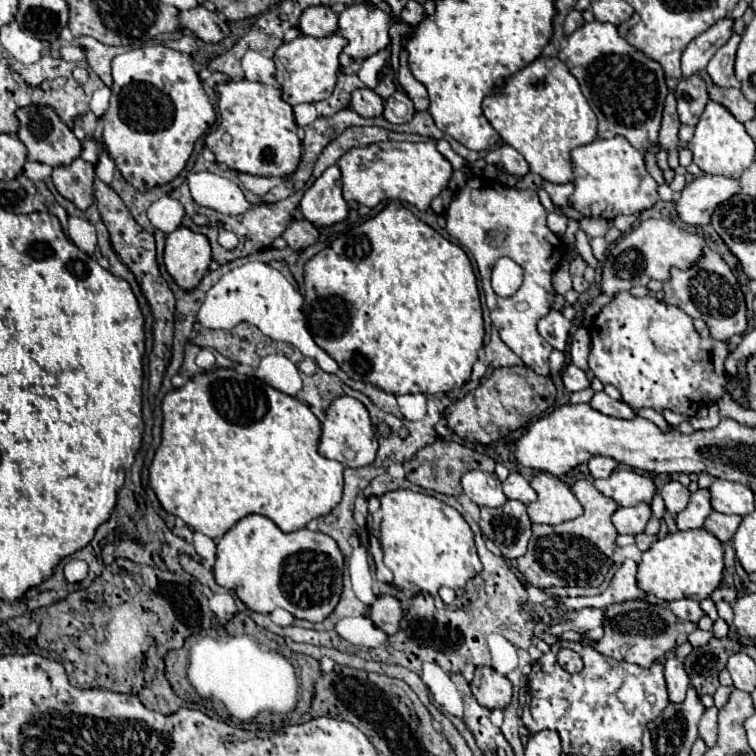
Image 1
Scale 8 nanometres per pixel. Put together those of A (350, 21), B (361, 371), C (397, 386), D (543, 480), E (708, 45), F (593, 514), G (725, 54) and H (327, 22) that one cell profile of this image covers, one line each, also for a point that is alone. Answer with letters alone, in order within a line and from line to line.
A
B C
D
E
F
G
H

